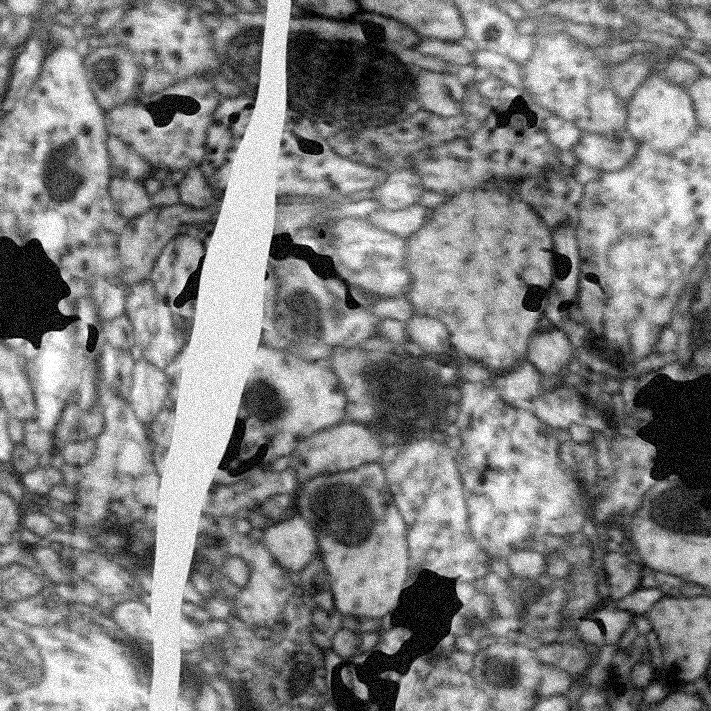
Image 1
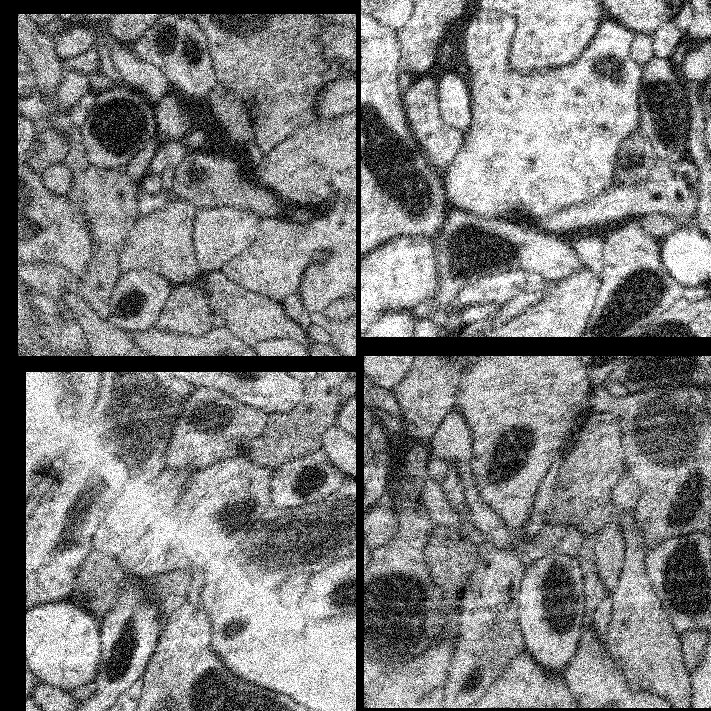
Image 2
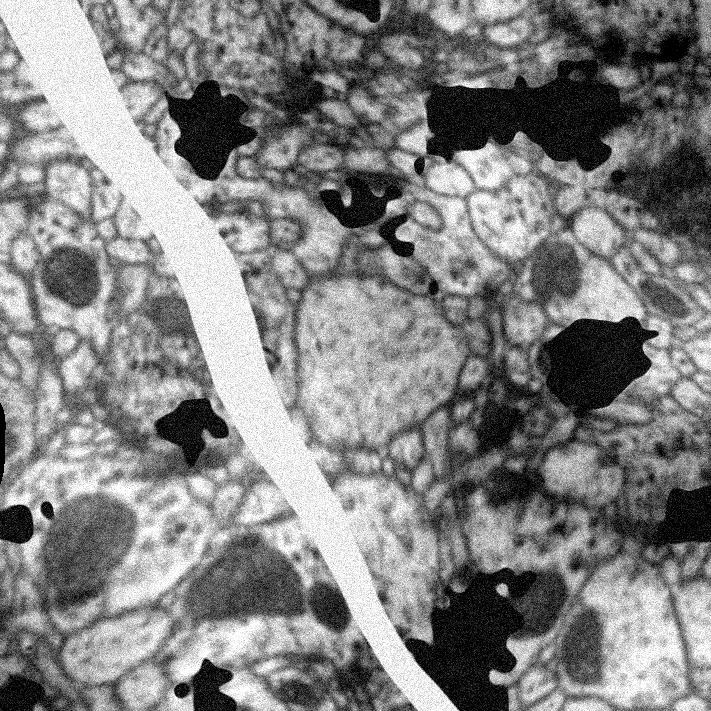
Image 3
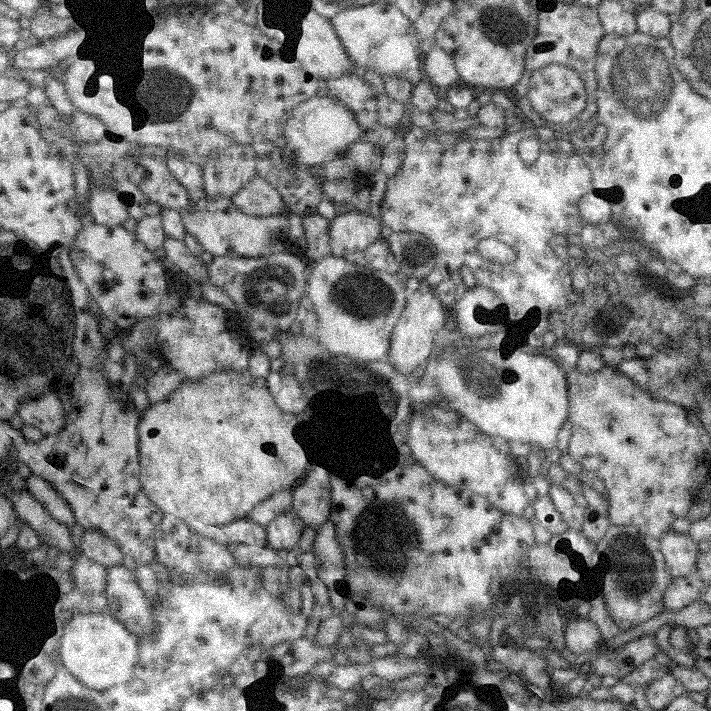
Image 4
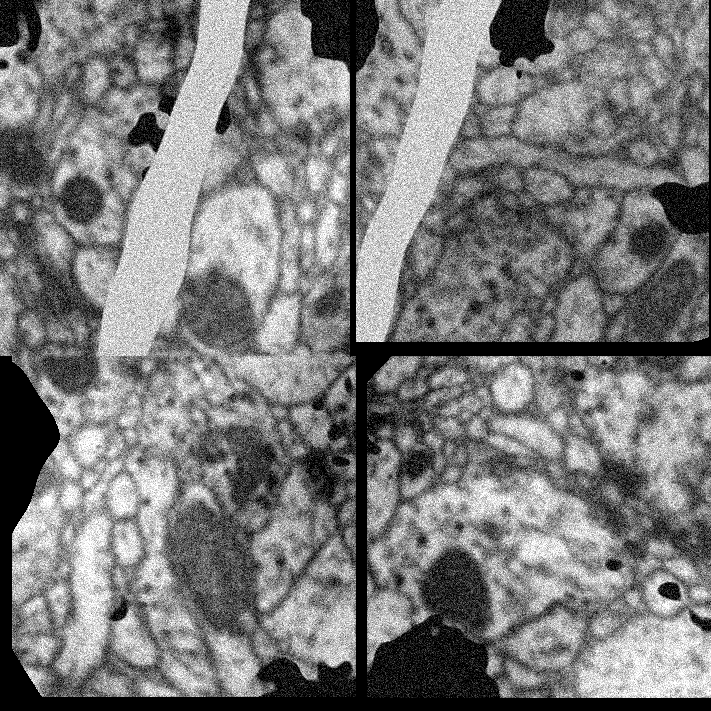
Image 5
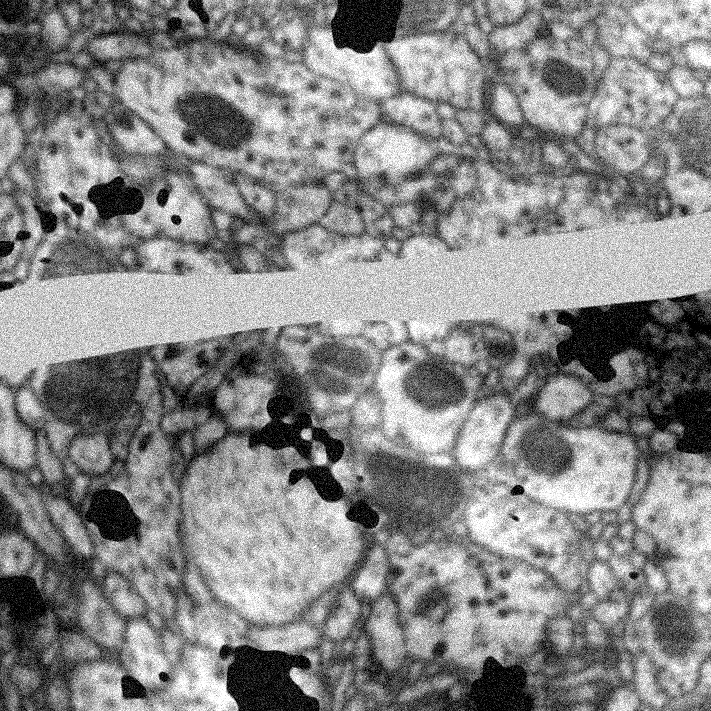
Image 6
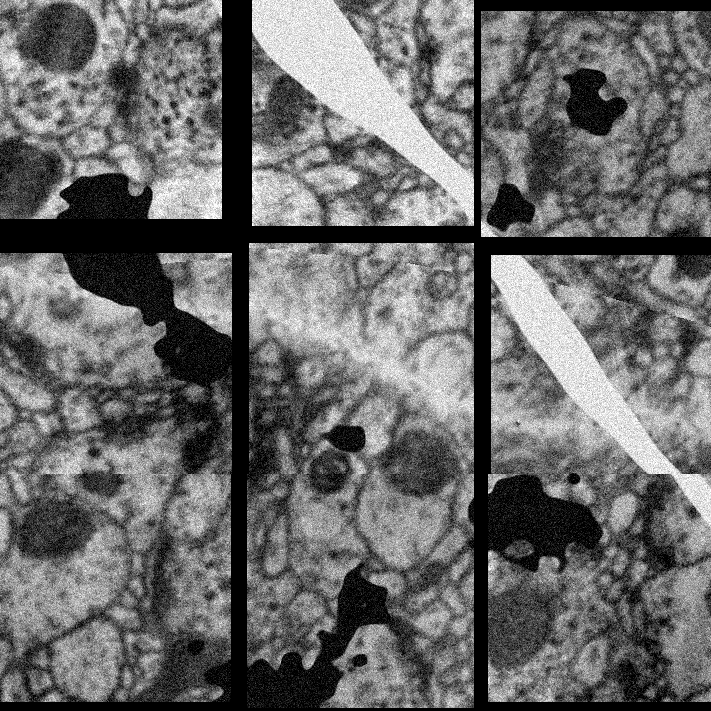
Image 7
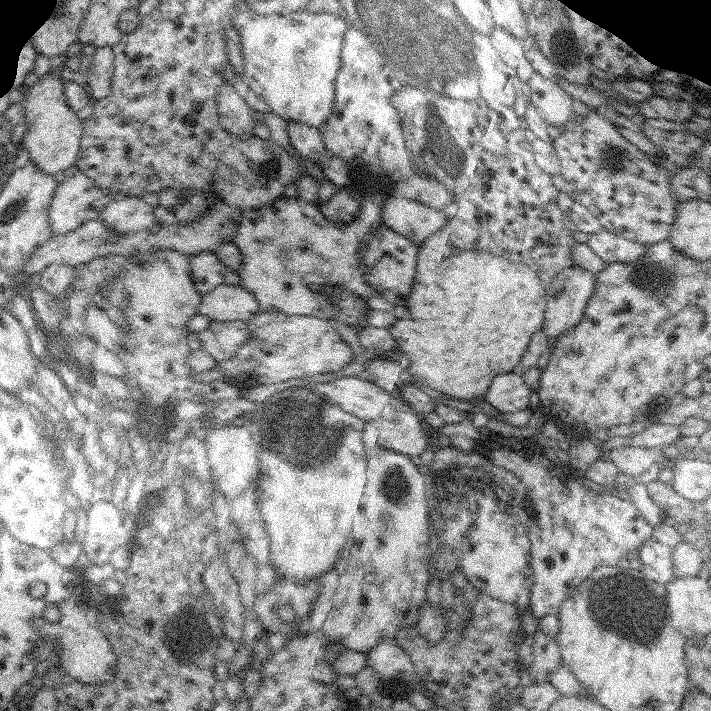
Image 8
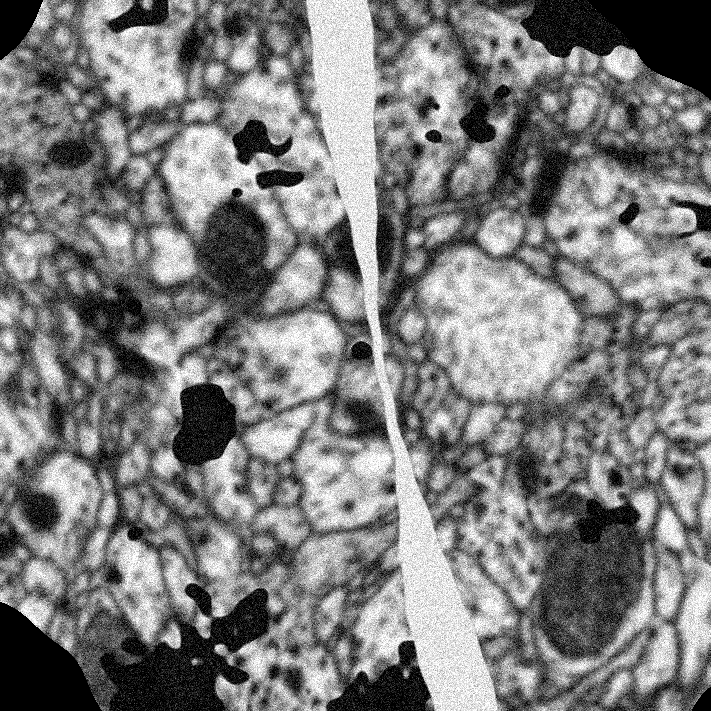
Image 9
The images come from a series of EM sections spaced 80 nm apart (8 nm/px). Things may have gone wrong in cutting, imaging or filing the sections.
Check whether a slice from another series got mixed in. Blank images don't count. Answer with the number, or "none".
2

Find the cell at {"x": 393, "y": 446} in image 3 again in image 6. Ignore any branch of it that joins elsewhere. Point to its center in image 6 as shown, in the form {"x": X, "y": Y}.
{"x": 344, "y": 616}

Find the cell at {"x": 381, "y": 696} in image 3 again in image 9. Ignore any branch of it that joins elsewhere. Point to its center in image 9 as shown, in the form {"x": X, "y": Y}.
{"x": 583, "y": 103}

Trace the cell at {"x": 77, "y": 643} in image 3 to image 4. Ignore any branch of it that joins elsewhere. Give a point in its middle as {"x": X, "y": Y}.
{"x": 99, "y": 651}

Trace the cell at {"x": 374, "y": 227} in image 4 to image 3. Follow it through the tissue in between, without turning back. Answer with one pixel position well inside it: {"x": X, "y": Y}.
{"x": 451, "y": 178}

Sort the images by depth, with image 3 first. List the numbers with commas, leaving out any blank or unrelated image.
3, 7, 5, 8, 9, 1, 6, 4

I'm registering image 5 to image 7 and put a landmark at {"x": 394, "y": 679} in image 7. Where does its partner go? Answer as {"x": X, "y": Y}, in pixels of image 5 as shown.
{"x": 319, "y": 91}

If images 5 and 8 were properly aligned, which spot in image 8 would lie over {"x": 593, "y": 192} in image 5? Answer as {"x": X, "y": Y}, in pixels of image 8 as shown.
{"x": 84, "y": 219}

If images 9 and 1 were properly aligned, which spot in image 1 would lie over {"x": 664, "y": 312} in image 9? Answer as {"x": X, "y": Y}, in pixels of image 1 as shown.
{"x": 591, "y": 167}

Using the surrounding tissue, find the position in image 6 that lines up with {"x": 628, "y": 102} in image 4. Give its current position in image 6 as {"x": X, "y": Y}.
{"x": 694, "y": 158}

